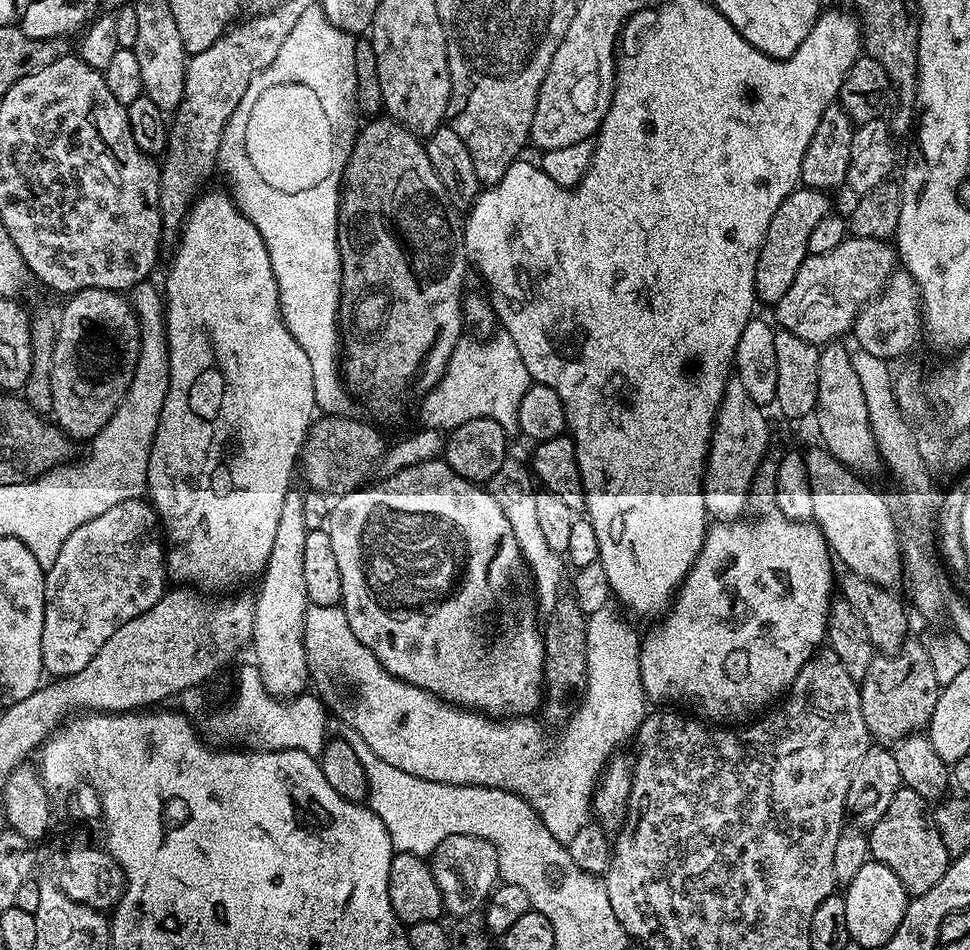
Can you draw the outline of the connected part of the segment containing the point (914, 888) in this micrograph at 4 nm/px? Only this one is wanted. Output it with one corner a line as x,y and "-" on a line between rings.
901,786
894,794
886,814
867,833
872,860
890,866
898,874
898,882
912,896
926,894
946,874
950,857
943,846
939,827
935,825
929,801
922,794

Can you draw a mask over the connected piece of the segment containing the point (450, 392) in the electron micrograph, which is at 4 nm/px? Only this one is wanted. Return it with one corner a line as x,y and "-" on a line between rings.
493,331
492,335
487,337
486,342
480,338
471,339
461,339
440,380
430,391
424,393
422,397
422,403
424,403
423,427
451,430
462,426
462,422
470,422
474,418
490,418
494,422
498,422
498,426
502,426
505,432
515,433
518,422
518,405
522,402
522,394
526,394
526,390
534,382
532,375
526,370
526,362
522,362
522,354
518,354
518,346
514,346
514,338
510,338
508,332

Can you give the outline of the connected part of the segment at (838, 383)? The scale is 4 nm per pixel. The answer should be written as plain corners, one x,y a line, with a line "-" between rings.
833,342
820,348
820,362
818,364
818,402
816,403
816,424
820,427
820,436
823,447
834,454
847,468
860,474
872,472
881,467
880,451
876,448
876,435
870,422
870,414
866,408
866,394
862,390
862,381
854,370
852,352
843,348
843,343

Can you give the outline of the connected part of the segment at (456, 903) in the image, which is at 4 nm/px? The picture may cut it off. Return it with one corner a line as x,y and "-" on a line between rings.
452,836
442,841
430,855
434,882
442,894
444,911
452,918
468,916
488,900
499,876
498,857
494,846
480,837

